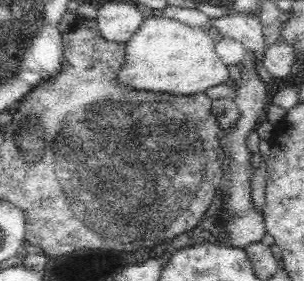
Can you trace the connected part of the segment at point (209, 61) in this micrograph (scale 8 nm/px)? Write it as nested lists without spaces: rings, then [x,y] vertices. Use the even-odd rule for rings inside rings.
[[[160,16],[146,17],[140,28],[125,43],[126,54],[122,68],[116,74],[124,87],[134,91],[149,91],[158,94],[190,96],[206,93],[206,90],[234,81],[235,73],[216,52],[216,42],[201,28],[192,28],[183,22]]]

